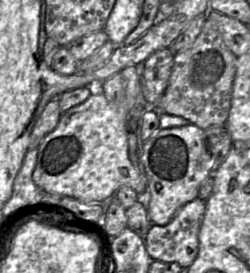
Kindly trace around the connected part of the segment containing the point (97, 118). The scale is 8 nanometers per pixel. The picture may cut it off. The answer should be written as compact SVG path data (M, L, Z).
M127 66L120 71L125 80L125 96L119 103L112 103L103 93L91 94L84 102L65 113L56 128L42 140L38 147L33 181L43 191L69 196L85 203L103 203L115 197L121 186L129 186L140 196L147 192L146 176L140 175L128 156L128 140L125 121L137 96L141 93L142 70Z

